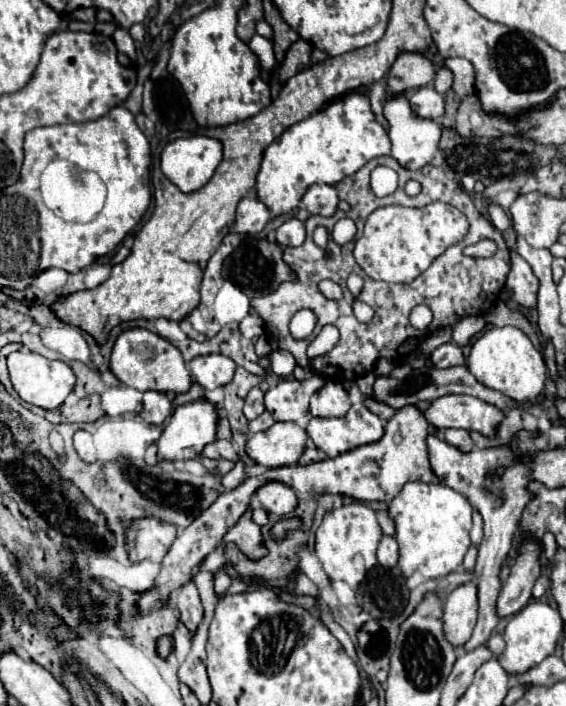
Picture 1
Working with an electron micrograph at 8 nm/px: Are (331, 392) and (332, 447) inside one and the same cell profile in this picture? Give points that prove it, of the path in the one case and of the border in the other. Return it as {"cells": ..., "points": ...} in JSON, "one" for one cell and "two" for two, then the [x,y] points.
{"cells":"two","points":[[312,416],[323,418],[338,418],[348,414],[348,411],[351,407],[351,403],[347,395],[347,391],[345,391],[342,384]]}

